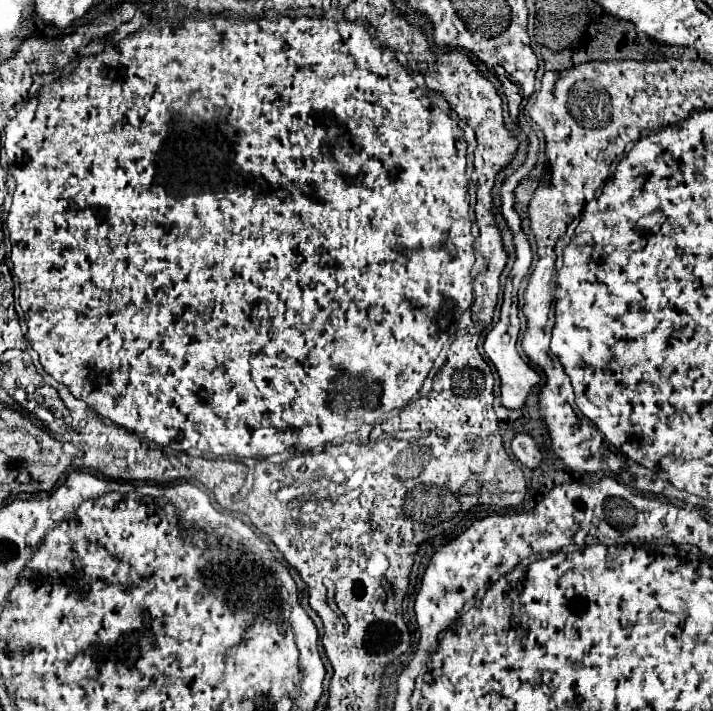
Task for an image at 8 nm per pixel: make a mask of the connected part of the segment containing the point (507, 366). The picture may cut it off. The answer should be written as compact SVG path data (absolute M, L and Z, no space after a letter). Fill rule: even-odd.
M528 254L528 258L516 259L516 264L508 276L508 282L506 282L506 290L504 290L504 304L502 304L502 314L500 314L500 320L498 324L488 332L486 336L486 342L484 342L484 350L486 350L486 356L492 360L492 364L496 366L498 374L500 374L500 398L502 398L502 404L510 410L518 410L522 412L524 410L524 404L526 404L526 398L530 396L532 388L538 386L540 382L540 374L528 366L522 356L518 354L516 350L516 342L518 342L518 332L520 332L520 318L519 315L519 304L517 299L518 289L522 282L522 278L528 274L528 268L530 268L530 262L532 262L533 255Z

